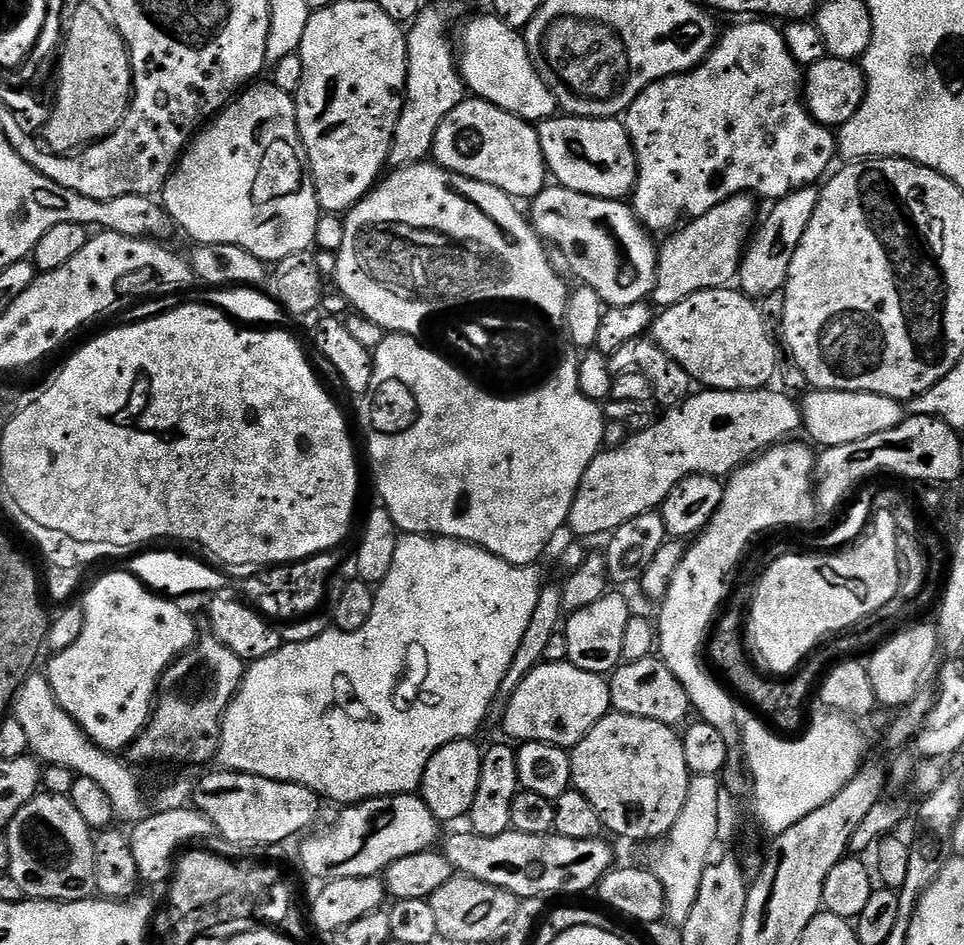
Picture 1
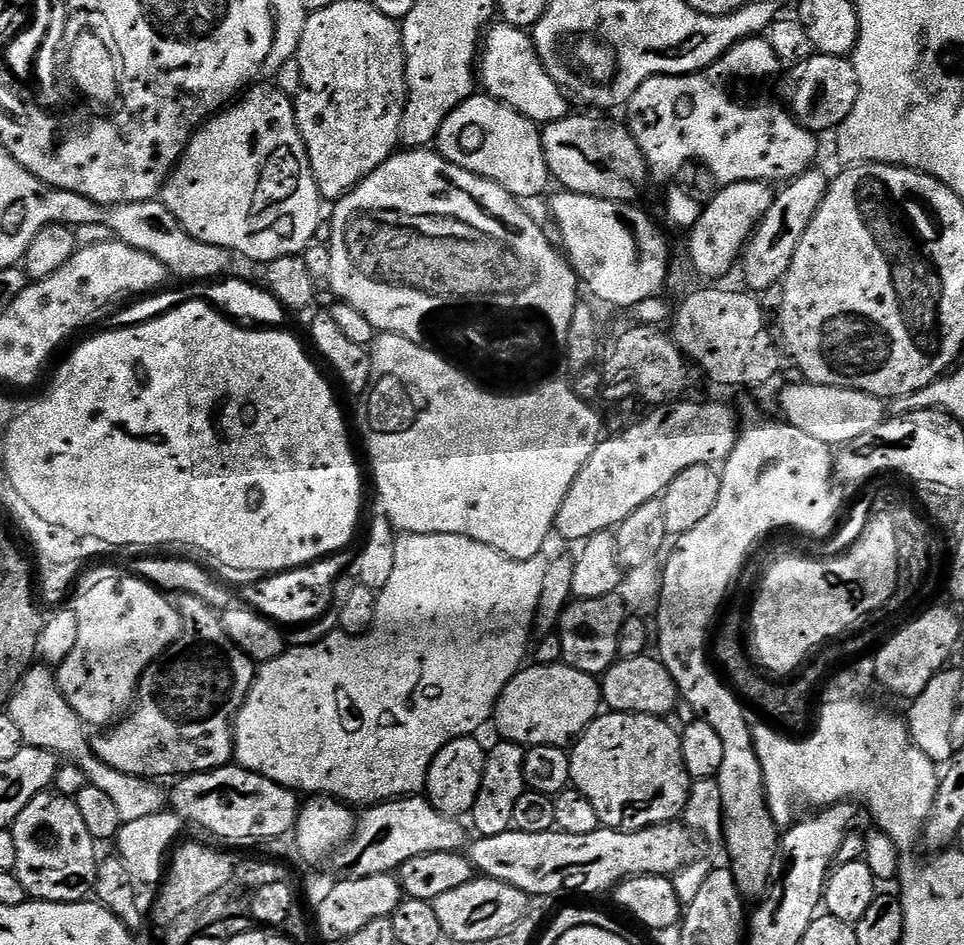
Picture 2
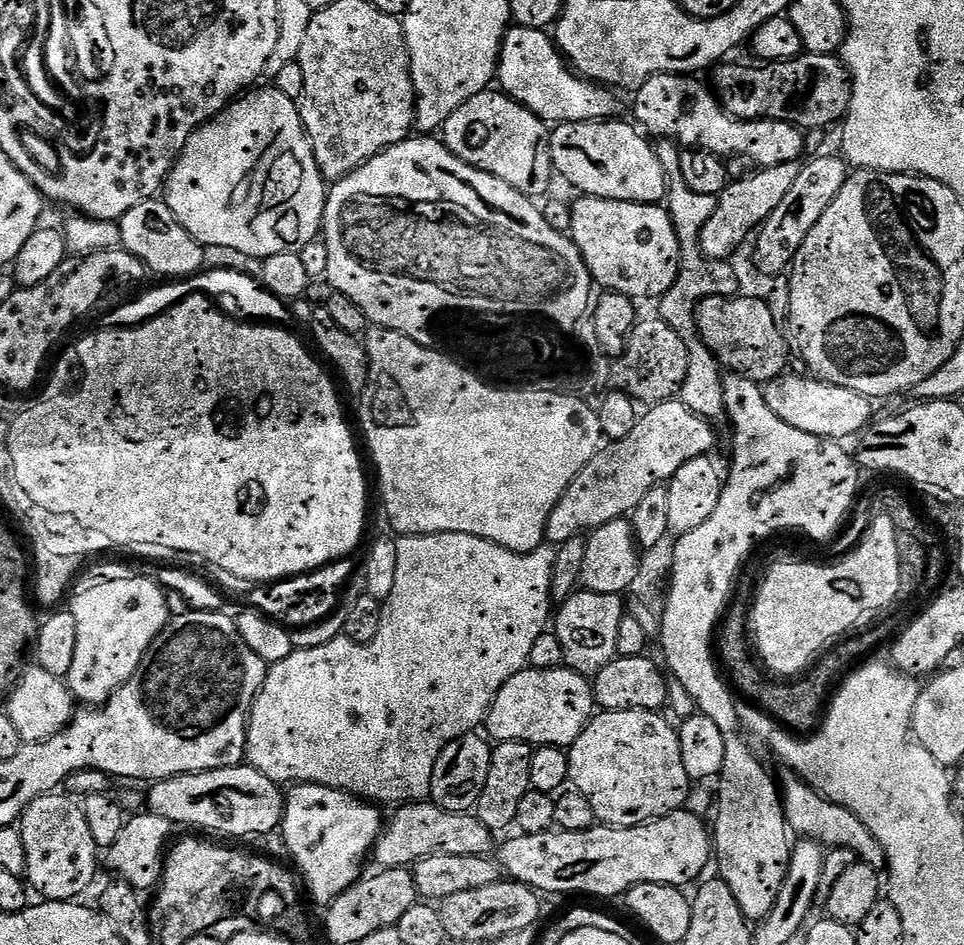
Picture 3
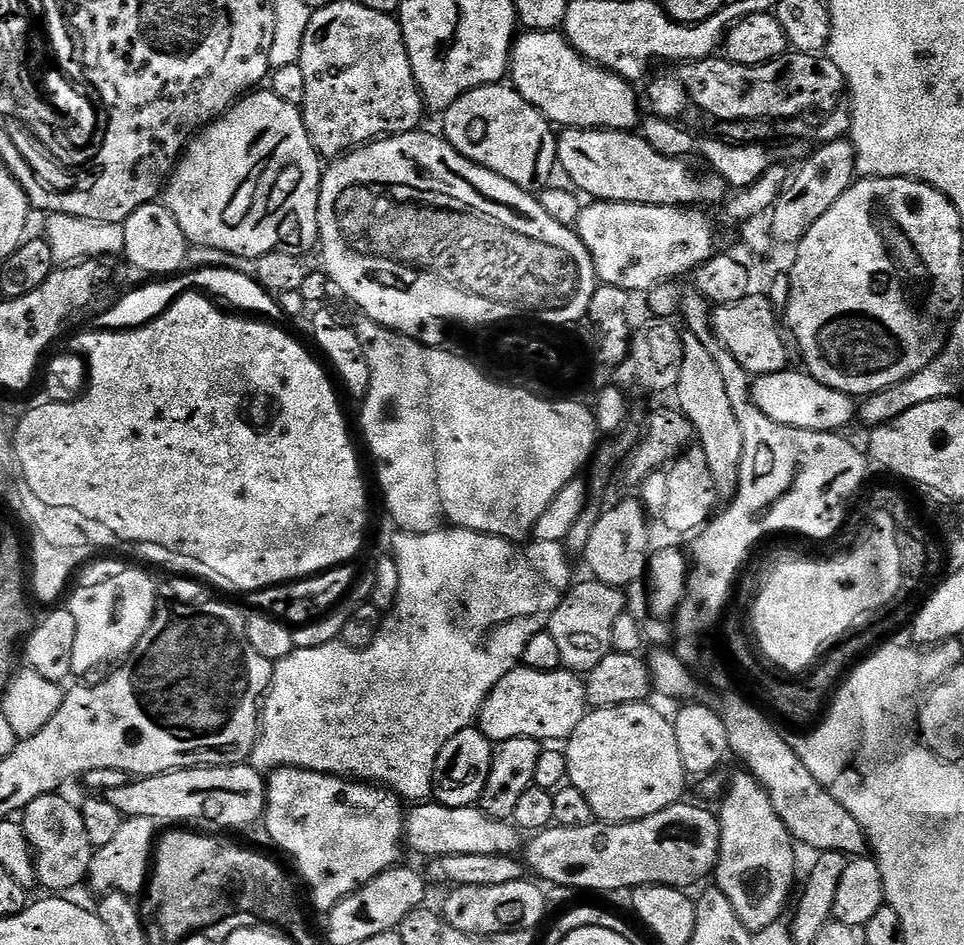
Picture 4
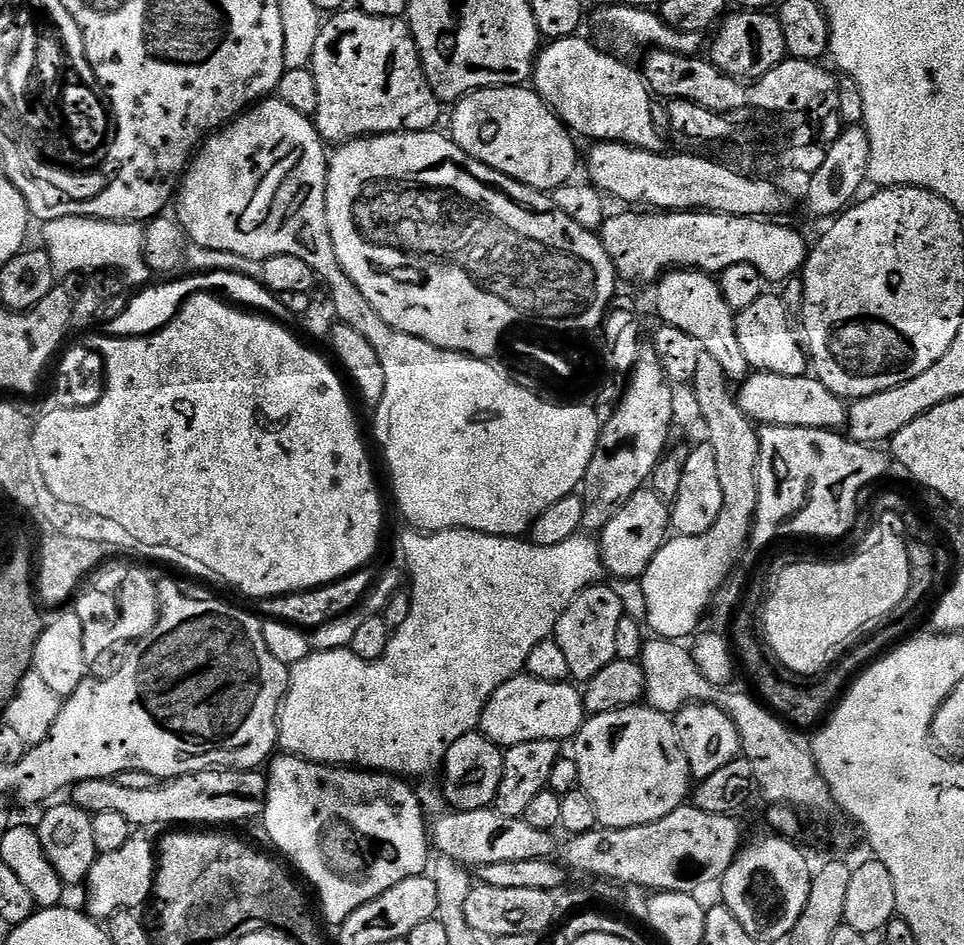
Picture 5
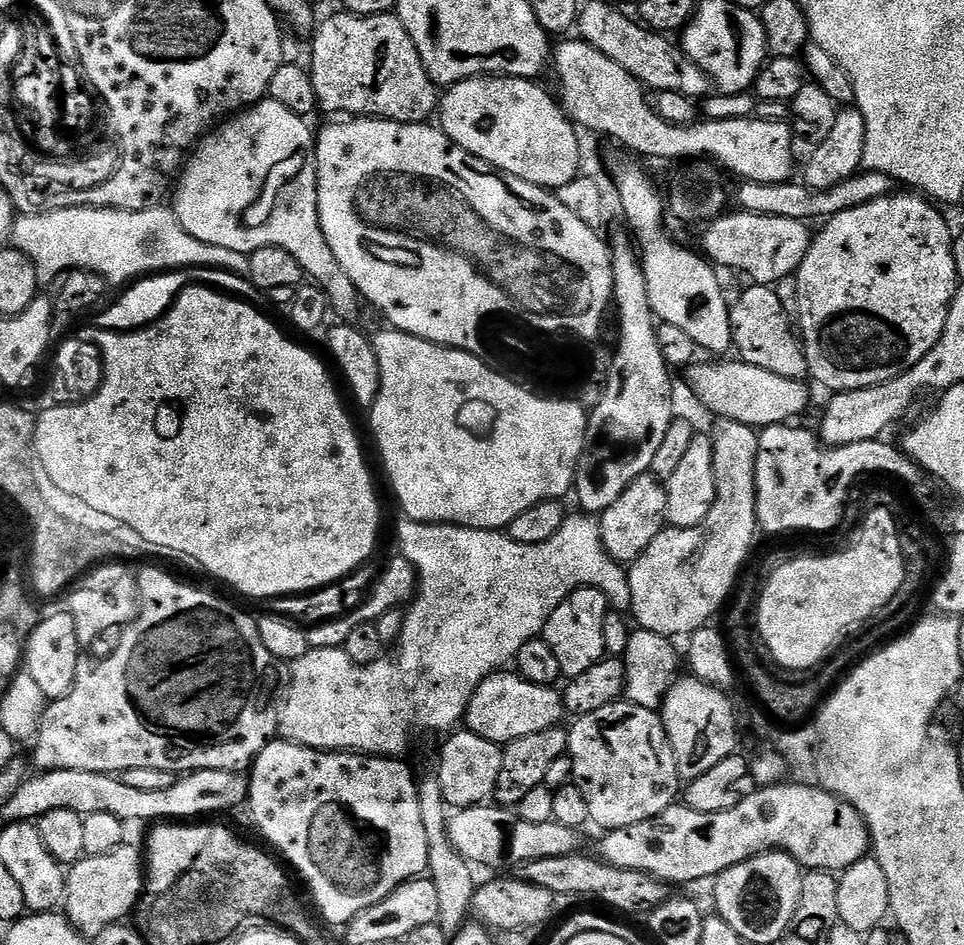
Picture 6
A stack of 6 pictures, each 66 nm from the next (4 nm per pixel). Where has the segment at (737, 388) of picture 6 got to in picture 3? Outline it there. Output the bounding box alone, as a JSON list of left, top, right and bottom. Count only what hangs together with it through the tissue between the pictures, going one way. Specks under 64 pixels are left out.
[763,374,873,442]

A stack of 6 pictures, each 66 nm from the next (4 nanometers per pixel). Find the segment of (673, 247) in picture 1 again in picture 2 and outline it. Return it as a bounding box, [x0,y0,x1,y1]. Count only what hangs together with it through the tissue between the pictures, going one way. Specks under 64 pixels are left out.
[687,181,775,278]

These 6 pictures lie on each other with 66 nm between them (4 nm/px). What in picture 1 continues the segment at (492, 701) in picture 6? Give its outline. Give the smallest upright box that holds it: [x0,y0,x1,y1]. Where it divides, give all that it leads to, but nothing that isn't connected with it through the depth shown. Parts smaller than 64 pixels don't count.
[503,662,612,749]

